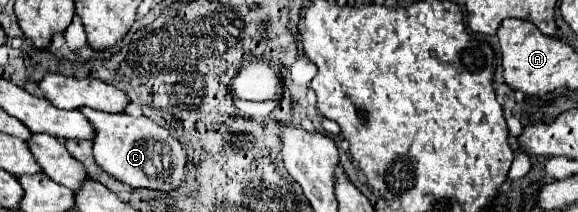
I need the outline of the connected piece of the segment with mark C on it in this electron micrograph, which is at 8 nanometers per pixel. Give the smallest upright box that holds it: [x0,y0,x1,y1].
[79,107,187,191]

